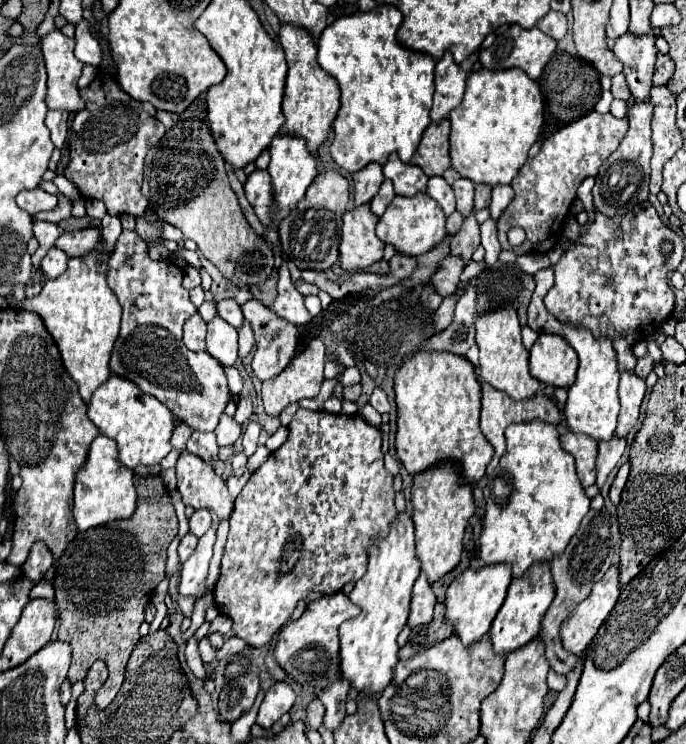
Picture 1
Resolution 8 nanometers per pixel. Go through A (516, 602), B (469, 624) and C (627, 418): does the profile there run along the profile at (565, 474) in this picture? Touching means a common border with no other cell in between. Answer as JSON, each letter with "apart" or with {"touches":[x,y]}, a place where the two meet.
{"A":{"touches":[531,566]},"B":{"touches":[503,564]},"C":"apart"}

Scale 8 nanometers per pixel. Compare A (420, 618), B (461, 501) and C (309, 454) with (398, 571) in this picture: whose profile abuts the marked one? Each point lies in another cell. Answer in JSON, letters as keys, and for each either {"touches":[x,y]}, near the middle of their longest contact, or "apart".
{"A":{"touches":[411,596]},"B":{"touches":[415,544]},"C":{"touches":[369,544]}}

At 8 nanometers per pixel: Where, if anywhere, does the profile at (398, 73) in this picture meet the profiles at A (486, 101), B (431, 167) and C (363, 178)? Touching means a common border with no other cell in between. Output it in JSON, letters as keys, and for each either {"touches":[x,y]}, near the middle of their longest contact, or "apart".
{"A":"apart","B":{"touches":[419,142]},"C":{"touches":[368,164]}}

